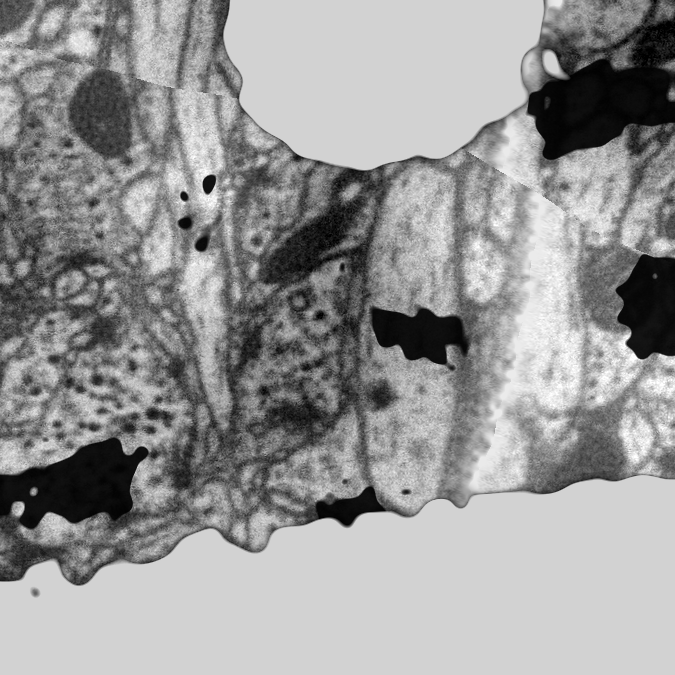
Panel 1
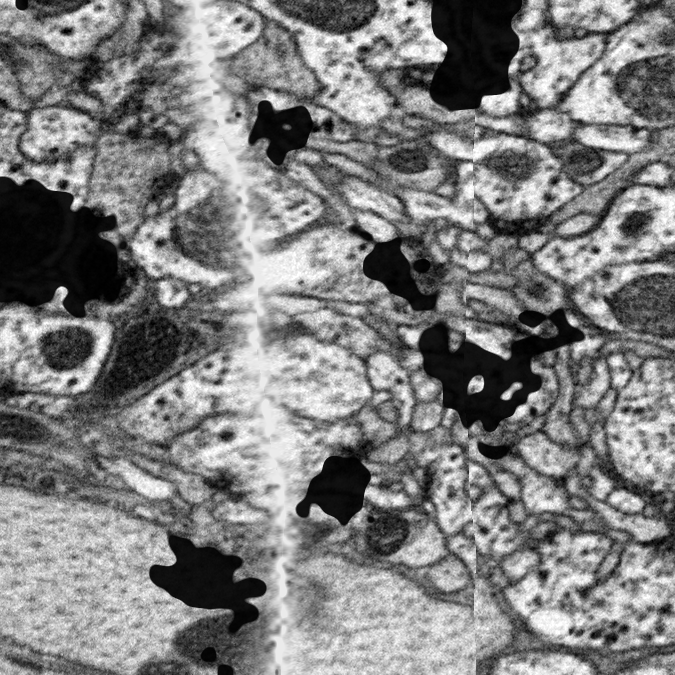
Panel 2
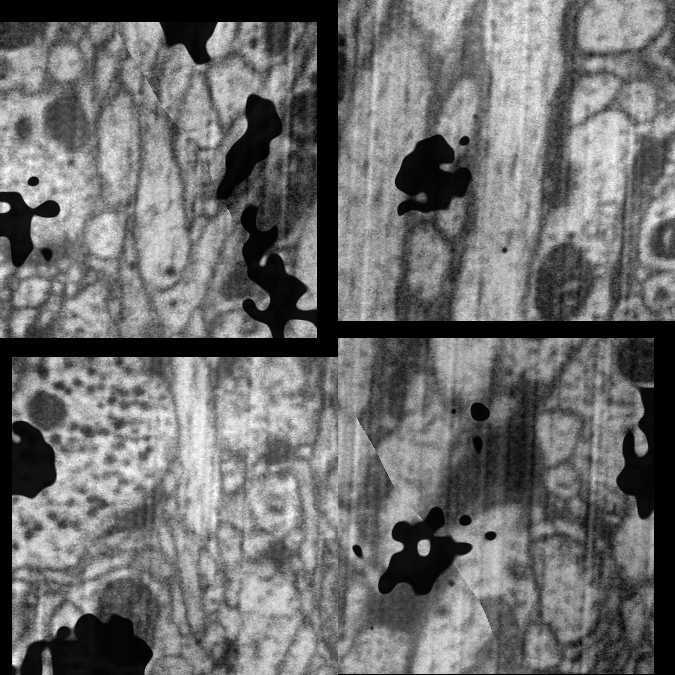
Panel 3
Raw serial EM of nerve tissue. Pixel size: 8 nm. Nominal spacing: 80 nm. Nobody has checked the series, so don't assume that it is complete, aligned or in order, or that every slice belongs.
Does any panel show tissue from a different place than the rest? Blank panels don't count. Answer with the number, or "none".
2

